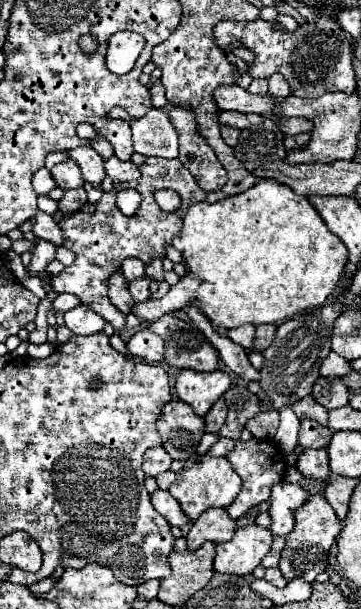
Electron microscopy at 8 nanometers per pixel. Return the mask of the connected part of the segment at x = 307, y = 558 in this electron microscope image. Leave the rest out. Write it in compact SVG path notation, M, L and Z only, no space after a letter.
M321 493L311 495L307 499L307 503L303 503L301 509L295 511L293 517L295 517L295 529L285 539L285 549L281 553L279 569L287 581L301 577L301 579L313 583L315 577L327 569L329 551L341 531L341 521L337 519L331 505L327 503L327 499Z

